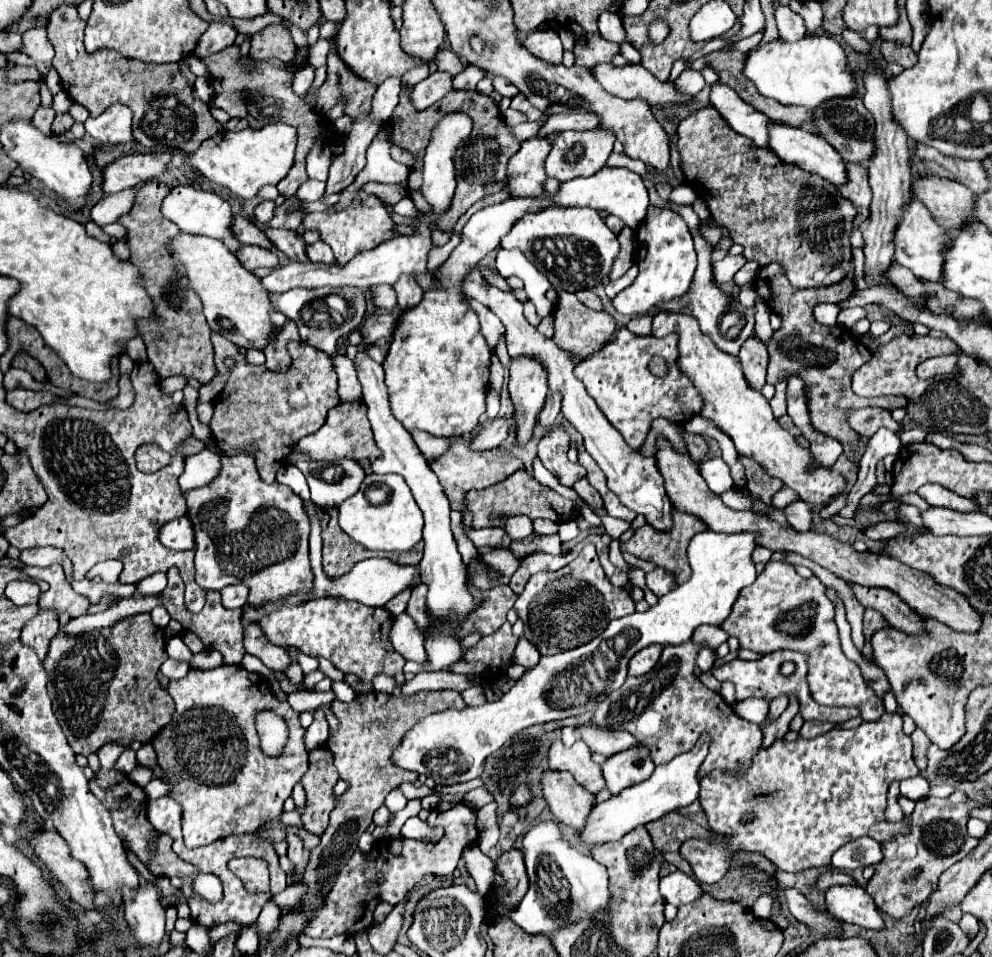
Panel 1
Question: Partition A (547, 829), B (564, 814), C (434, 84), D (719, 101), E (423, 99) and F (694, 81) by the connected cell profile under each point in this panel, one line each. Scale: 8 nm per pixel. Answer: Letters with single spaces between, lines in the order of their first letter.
A
B
C E
D
F

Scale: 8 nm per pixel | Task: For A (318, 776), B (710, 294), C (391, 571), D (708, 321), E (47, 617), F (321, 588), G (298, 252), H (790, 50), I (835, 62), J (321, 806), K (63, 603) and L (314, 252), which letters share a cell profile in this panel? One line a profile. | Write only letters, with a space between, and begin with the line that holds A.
A J
B D
C F
E
G
H I
K
L

